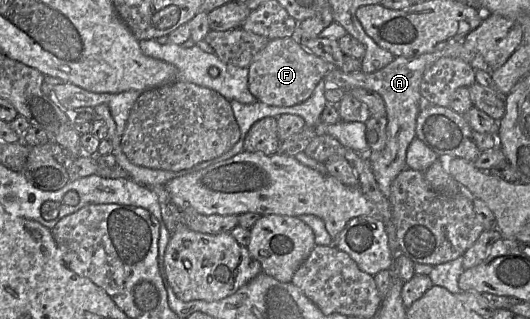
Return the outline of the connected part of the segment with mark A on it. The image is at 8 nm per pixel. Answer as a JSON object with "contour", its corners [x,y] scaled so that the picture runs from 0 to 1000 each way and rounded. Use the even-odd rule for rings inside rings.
{"contour":[[[857,135],[834,157],[796,169],[787,179],[745,179],[738,197],[725,213],[691,232],[685,226],[649,229],[638,213],[625,213],[613,235],[615,263],[643,276],[651,288],[668,276],[685,276],[713,292],[725,313],[730,354],[728,451],[717,473],[700,473],[694,492],[704,549],[721,608],[734,624],[738,583],[753,542],[768,527],[766,486],[774,448],[785,433],[785,376],[798,332],[792,295],[792,260],[802,226],[815,201],[836,179],[870,185],[898,213],[915,213],[906,204],[904,179],[892,160],[883,157],[875,135]]]}

